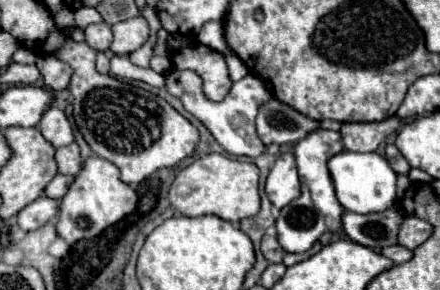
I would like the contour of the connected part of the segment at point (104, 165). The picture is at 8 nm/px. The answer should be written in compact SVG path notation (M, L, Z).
M92 154L88 160L84 160L82 170L76 174L66 196L60 200L56 232L68 244L74 244L82 238L94 238L102 230L130 214L136 208L136 202L138 196L128 184L120 180L120 170L112 162Z

